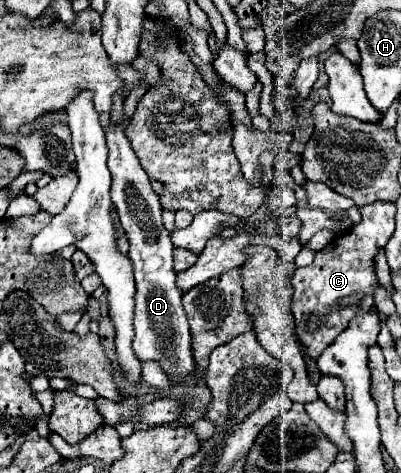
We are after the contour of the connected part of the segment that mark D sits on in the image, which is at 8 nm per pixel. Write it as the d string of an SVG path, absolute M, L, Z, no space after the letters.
M120 96L114 98L110 112L110 130L106 142L110 148L108 168L112 172L112 202L118 210L120 224L130 242L130 258L134 262L136 278L136 308L134 308L134 354L140 362L156 360L162 370L172 376L184 376L194 372L188 318L182 308L182 292L176 286L176 272L172 268L172 242L170 232L162 224L162 206L158 194L152 190L148 174L138 164L124 130L116 124L122 118L124 102Z

